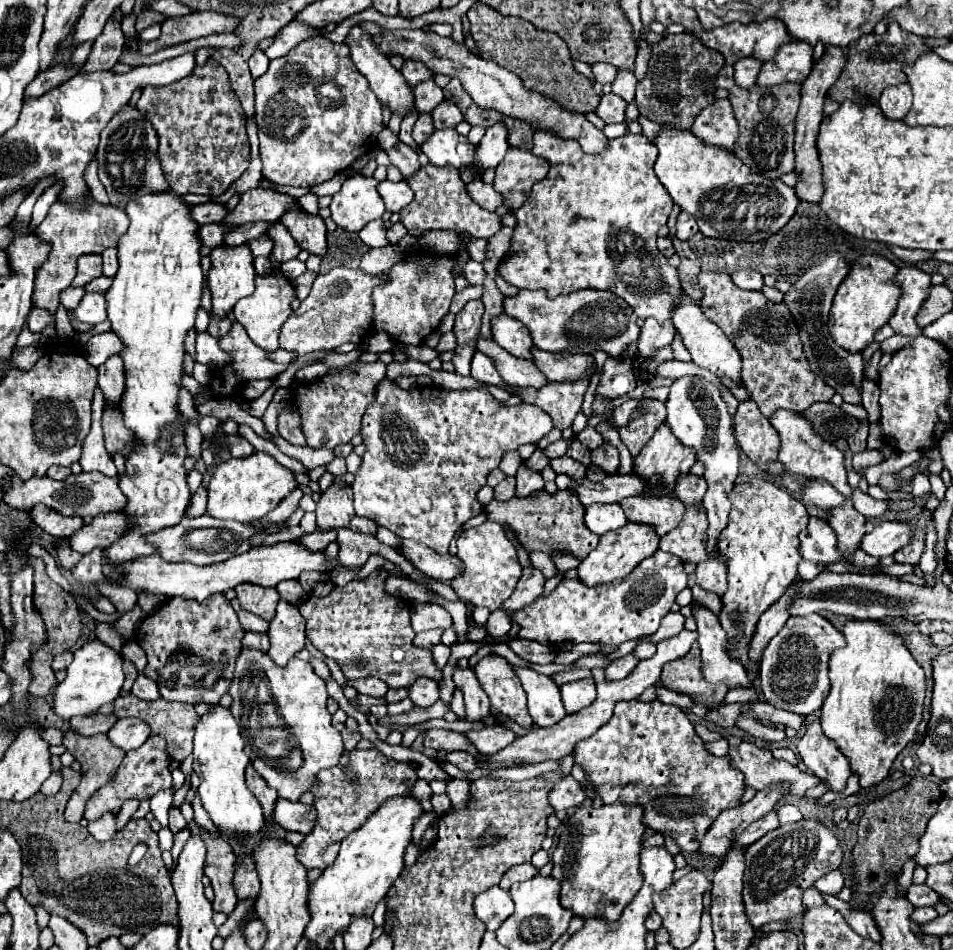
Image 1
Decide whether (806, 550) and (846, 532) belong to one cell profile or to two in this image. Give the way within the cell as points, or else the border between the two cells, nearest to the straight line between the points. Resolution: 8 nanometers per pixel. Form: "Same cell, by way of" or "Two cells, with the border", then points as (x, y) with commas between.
Two cells, with the border (828, 520), (830, 522), (831, 528), (833, 528), (834, 530), (834, 533), (837, 535), (838, 549), (842, 552), (842, 561)

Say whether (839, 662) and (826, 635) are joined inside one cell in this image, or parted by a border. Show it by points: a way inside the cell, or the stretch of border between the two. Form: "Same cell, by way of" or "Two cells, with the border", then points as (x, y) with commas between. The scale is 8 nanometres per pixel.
Two cells, with the border (820, 710), (830, 690), (828, 675), (829, 658), (836, 649), (842, 648), (846, 644), (842, 632)

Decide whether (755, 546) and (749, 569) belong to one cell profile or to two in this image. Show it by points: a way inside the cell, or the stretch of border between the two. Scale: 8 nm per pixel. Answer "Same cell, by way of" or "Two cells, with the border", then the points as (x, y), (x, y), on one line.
Same cell, by way of (749, 558)

